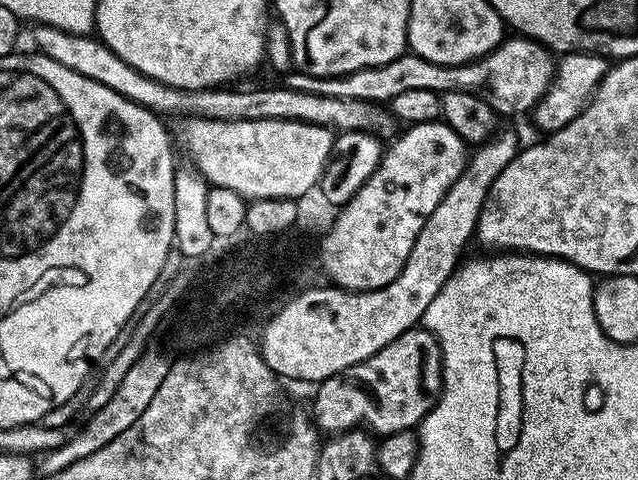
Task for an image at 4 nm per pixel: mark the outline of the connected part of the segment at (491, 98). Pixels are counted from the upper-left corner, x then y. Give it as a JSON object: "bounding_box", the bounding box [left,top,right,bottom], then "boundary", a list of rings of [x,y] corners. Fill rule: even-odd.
{"bounding_box":[284,34,556,117],"boundary":[[[514,34],[511,37],[511,40],[510,37],[503,39],[502,43],[497,44],[488,55],[460,66],[440,66],[436,62],[428,62],[424,58],[413,54],[403,54],[379,68],[365,68],[343,76],[313,76],[307,72],[294,70],[285,77],[284,84],[285,87],[292,90],[304,90],[304,94],[320,94],[328,98],[352,98],[379,106],[389,105],[390,100],[396,98],[396,94],[401,94],[401,92],[407,90],[432,90],[439,94],[444,92],[471,92],[484,102],[488,102],[488,106],[492,106],[492,110],[498,113],[499,117],[522,116],[525,112],[527,115],[533,113],[535,106],[546,95],[548,86],[554,81],[556,60],[551,49],[538,43],[537,40],[532,40],[530,37],[521,34]]]}

